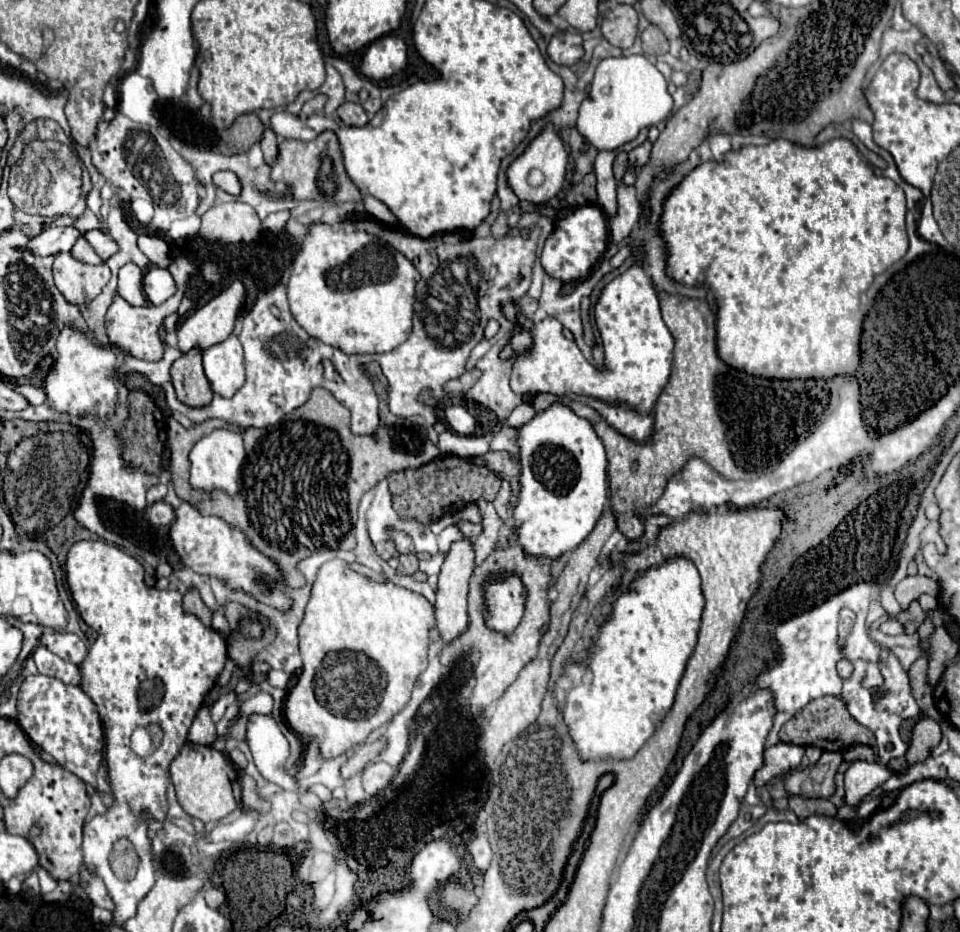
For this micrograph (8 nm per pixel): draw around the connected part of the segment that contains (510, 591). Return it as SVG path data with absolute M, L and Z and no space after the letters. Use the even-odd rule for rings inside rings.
M507 574L503 580L493 580L485 590L487 626L511 634L521 620L525 606L525 588L517 576Z

